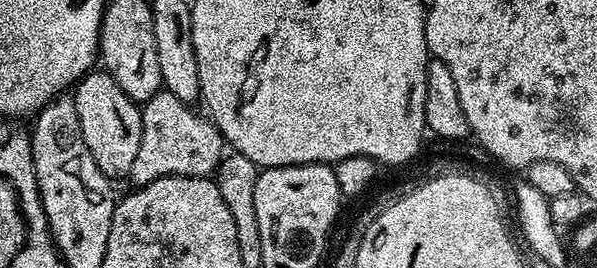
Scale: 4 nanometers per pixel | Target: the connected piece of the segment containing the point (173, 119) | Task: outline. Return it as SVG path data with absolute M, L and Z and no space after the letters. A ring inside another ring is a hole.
M161 91L151 97L148 101L143 102L142 105L142 147L138 147L138 156L134 159L134 167L130 174L131 184L136 187L147 185L149 182L158 180L160 177L171 177L173 175L178 177L212 177L216 170L220 167L220 162L226 156L226 142L223 135L220 133L220 128L216 126L203 112L195 113L197 110L186 104L182 99L178 99L178 95Z

